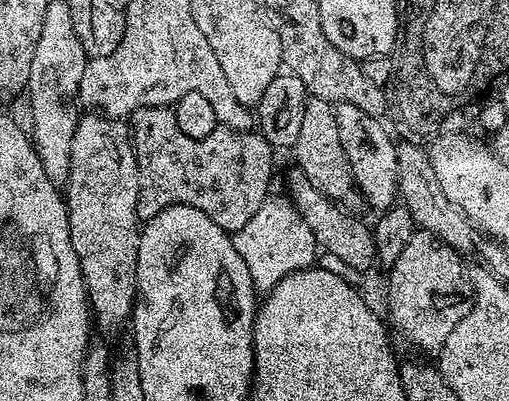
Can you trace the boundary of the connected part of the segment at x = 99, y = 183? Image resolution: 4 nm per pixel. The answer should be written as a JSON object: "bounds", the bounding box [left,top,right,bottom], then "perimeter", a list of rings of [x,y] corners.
{"bounds":[64,111,138,329],"perimeter":[[[86,111],[78,118],[78,126],[72,135],[72,159],[70,177],[64,186],[64,200],[70,220],[72,247],[80,259],[80,271],[86,284],[93,318],[104,329],[114,329],[131,318],[138,295],[136,259],[138,258],[138,164],[134,154],[134,138],[125,120]]]}

